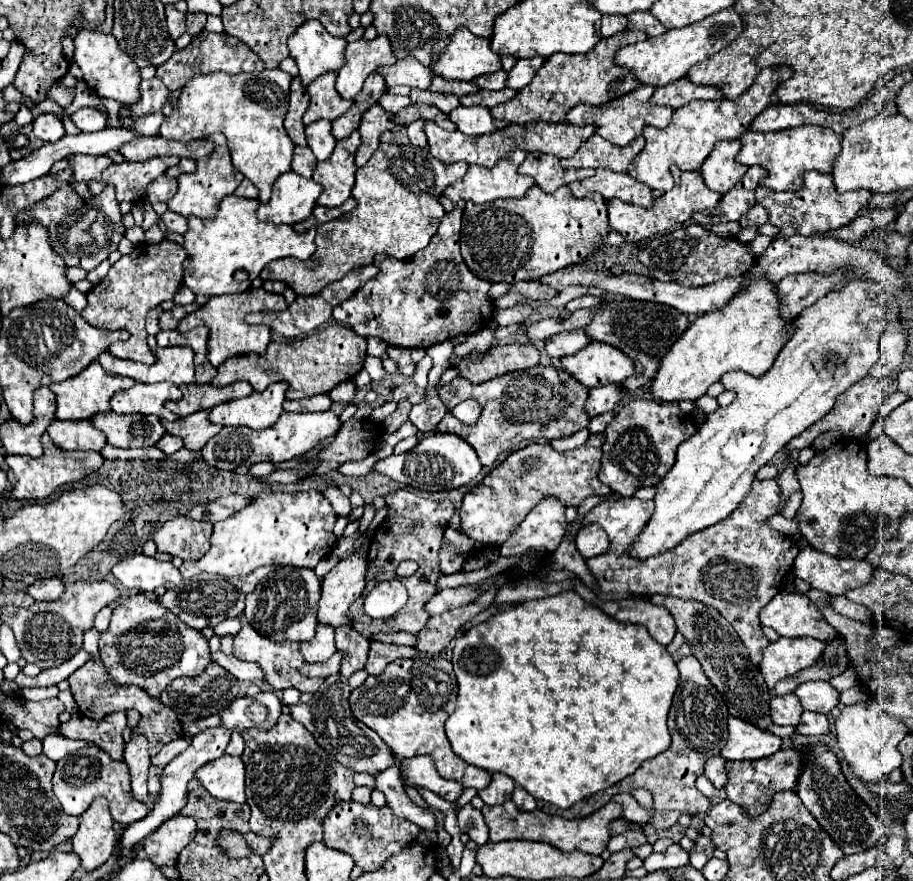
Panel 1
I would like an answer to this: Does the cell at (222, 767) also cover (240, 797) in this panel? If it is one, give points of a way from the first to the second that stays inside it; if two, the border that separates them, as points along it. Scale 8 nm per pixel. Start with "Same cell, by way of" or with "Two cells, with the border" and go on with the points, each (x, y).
Same cell, by way of (229, 784)

